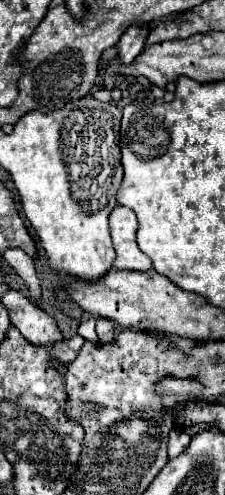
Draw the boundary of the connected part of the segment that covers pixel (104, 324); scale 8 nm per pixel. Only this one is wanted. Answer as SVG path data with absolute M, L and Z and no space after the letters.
M98 318L98 322L96 322L96 332L98 332L98 340L100 340L102 344L108 344L108 342L114 340L116 328L114 328L114 324L112 324L110 320Z

